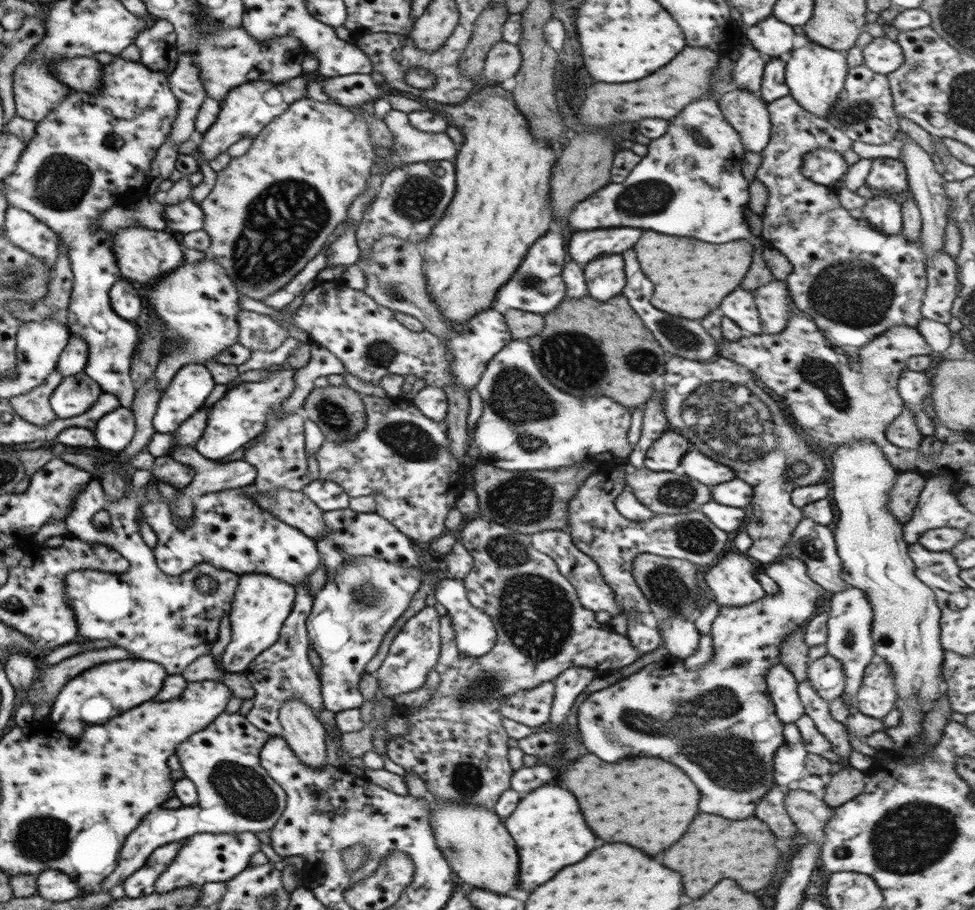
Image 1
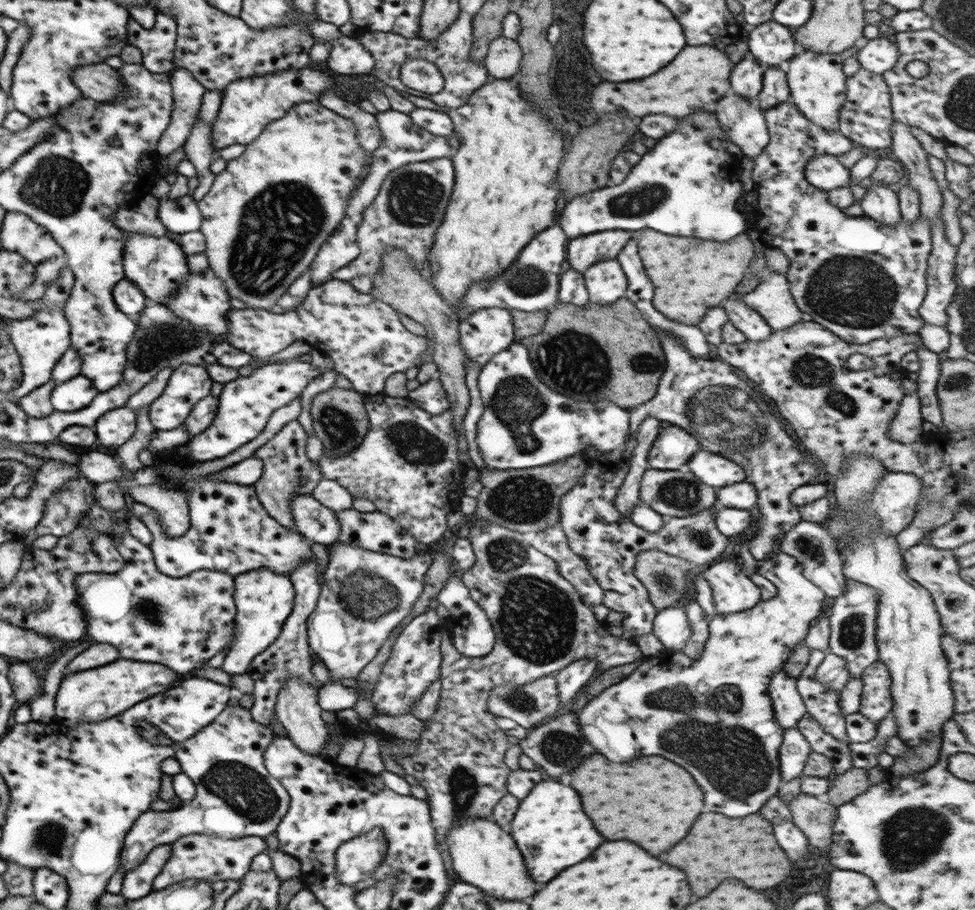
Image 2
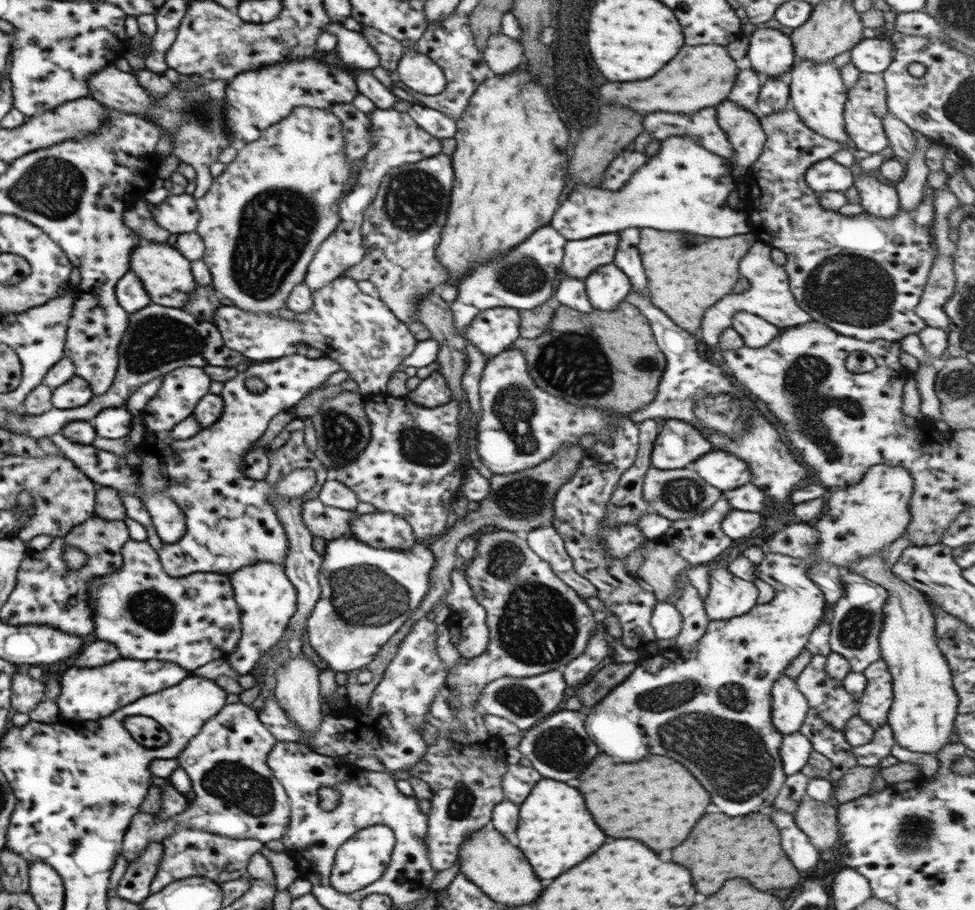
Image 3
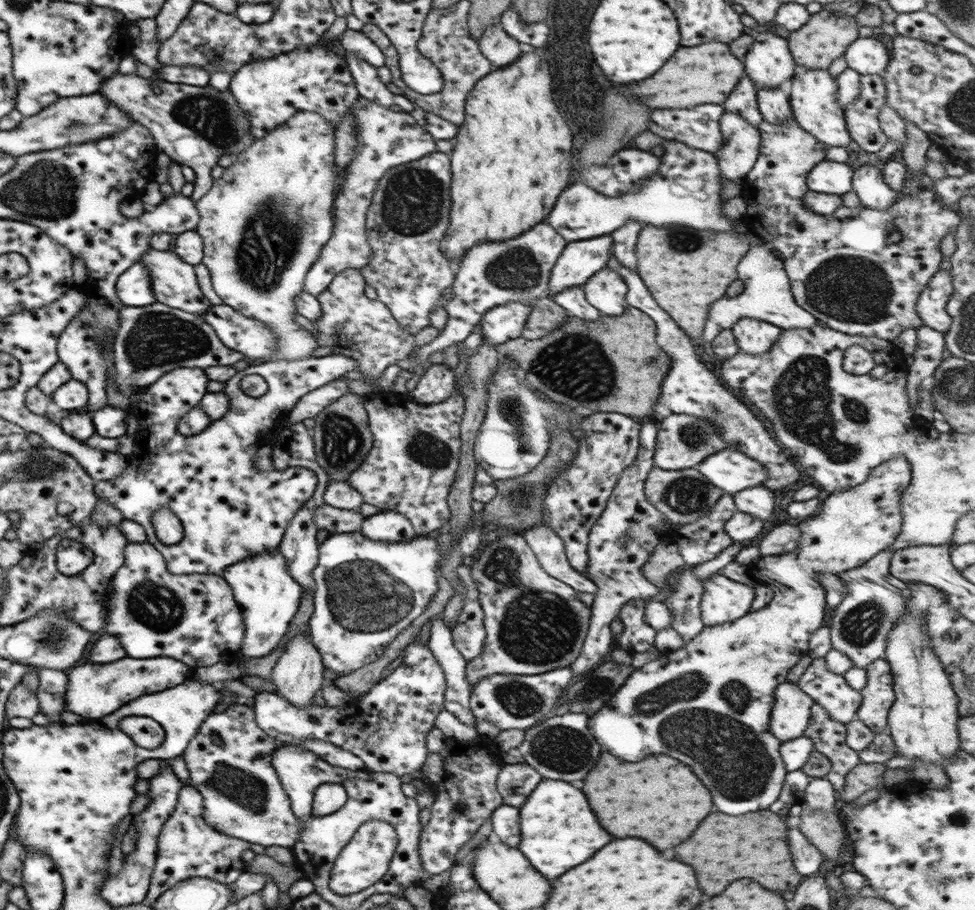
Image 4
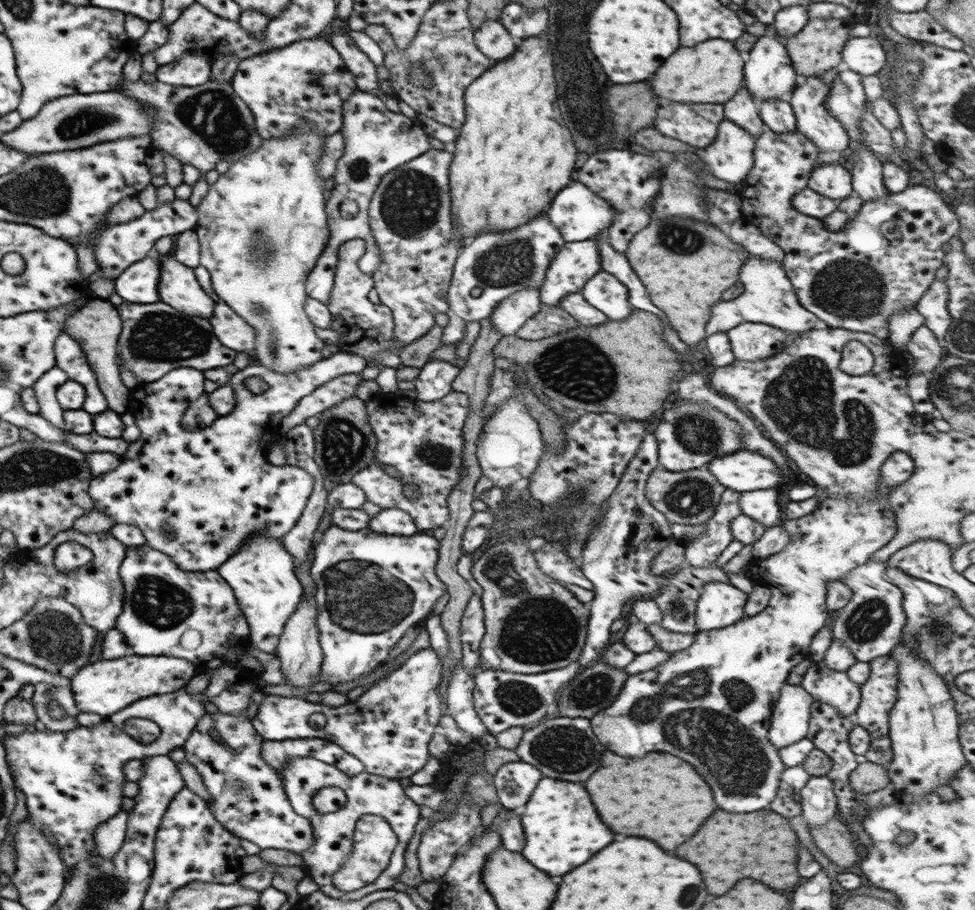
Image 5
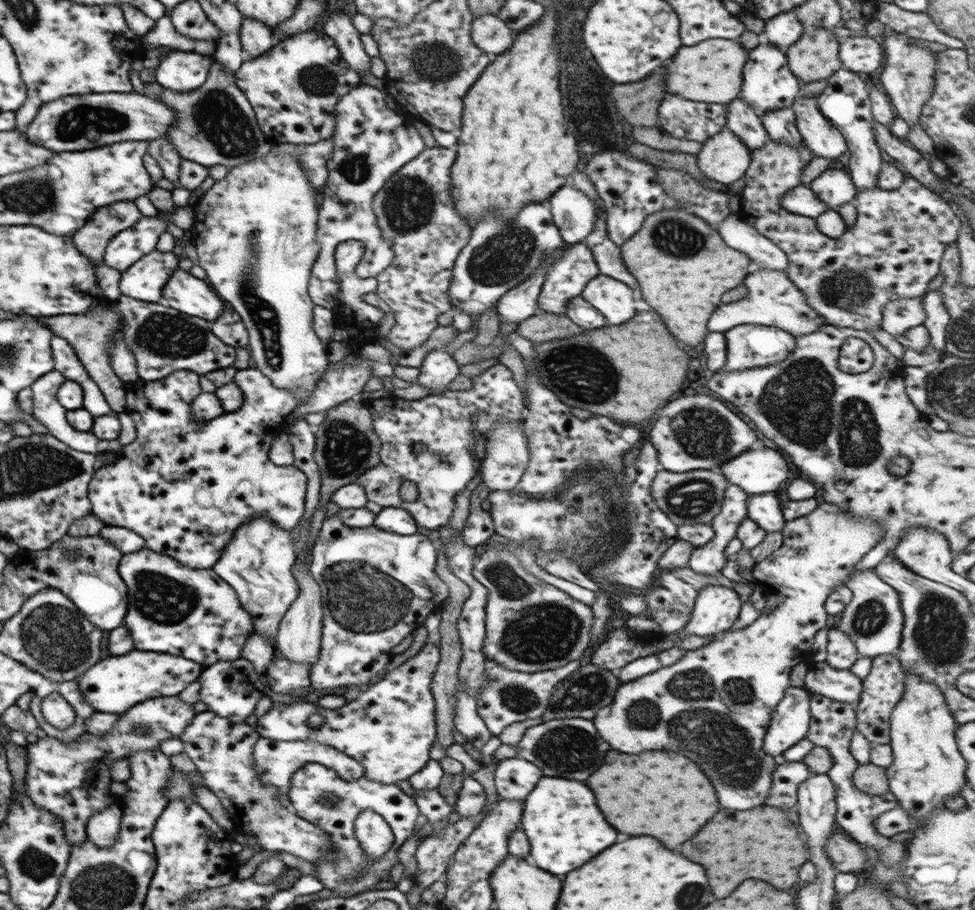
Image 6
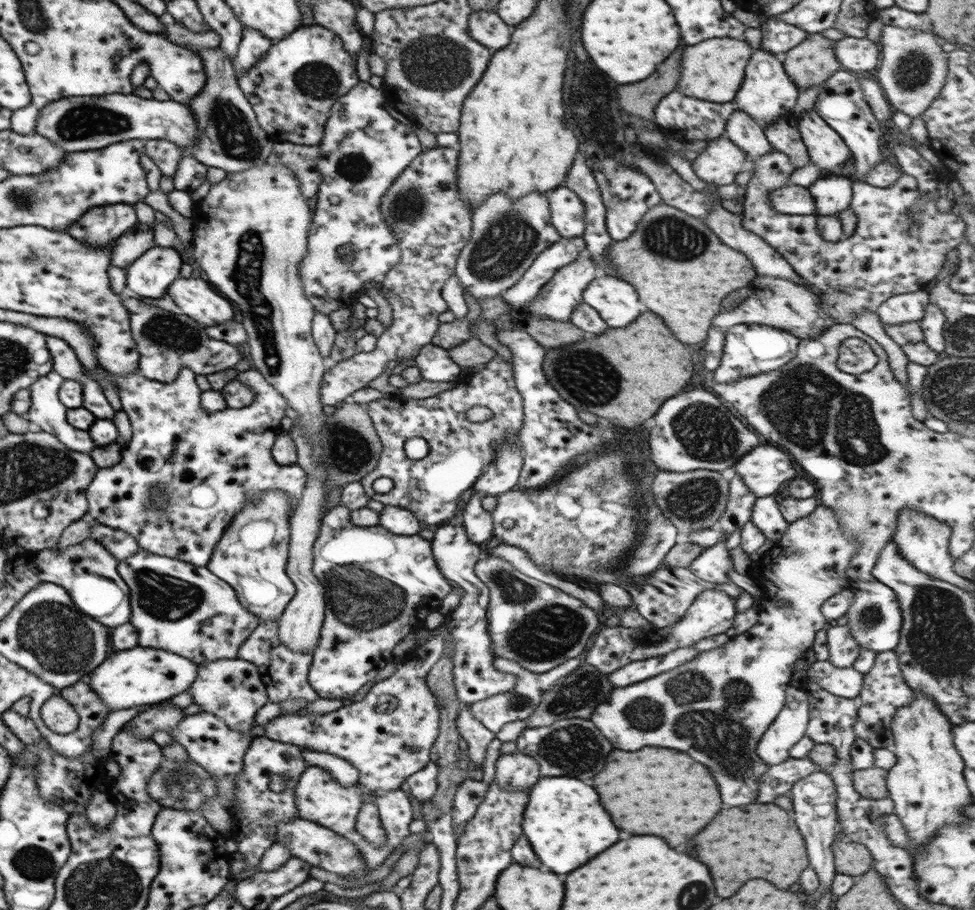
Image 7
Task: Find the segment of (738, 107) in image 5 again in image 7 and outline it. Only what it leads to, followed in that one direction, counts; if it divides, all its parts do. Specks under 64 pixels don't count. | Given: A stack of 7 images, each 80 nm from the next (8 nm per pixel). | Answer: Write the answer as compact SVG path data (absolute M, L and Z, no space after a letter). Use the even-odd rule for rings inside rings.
M733 108L731 117L727 119L724 134L751 161L772 150L767 142L762 126L758 125L747 114Z

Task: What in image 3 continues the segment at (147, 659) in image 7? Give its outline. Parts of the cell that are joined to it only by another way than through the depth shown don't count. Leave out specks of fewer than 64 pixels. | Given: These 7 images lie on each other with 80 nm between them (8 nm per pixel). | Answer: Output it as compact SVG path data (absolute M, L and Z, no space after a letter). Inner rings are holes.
M119 658L99 668L69 668L60 677L56 707L63 720L69 722L97 720L109 716L117 708L181 682L189 672L174 662L160 660L125 660Z

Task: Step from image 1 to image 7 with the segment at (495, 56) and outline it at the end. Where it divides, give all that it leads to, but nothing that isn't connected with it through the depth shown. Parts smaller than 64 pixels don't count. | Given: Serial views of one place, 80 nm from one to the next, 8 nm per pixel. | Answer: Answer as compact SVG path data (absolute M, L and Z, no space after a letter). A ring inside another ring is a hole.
M472 11L466 24L470 38L491 52L509 44L512 28L495 11Z

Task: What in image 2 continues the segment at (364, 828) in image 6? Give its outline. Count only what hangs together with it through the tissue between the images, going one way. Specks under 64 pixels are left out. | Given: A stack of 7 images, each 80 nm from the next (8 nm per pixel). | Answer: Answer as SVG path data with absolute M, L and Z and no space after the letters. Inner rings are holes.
M371 827L367 832L346 840L334 854L334 877L343 886L369 878L381 864L387 850L384 832Z

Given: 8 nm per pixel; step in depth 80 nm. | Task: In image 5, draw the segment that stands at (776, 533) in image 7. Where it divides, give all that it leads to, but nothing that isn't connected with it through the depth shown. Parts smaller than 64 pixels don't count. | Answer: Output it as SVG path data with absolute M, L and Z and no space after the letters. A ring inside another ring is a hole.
M775 488L741 493L738 500L740 513L765 528L778 526L783 520L777 502Z

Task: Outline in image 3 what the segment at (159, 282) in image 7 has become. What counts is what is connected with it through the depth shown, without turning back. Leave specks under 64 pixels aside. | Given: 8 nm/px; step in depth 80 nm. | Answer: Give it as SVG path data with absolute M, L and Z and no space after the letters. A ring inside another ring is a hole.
M127 271L114 286L115 296L119 306L129 314L146 307L150 303L149 295L133 271Z

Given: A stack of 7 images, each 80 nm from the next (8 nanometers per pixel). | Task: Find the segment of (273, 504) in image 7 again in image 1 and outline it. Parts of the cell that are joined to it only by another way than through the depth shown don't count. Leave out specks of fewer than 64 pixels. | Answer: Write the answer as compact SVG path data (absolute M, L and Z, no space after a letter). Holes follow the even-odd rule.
M257 573L238 575L236 590L227 615L230 641L220 658L221 670L225 673L244 674L246 666L278 639L279 629L292 609L295 590L289 584L271 577Z

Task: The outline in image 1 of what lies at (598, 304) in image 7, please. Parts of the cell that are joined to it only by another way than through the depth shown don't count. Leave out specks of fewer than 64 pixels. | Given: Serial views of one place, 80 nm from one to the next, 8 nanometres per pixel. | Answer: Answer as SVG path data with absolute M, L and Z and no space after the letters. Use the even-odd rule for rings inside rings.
M608 253L582 265L587 294L599 302L605 302L620 294L623 288L624 264L621 255Z

